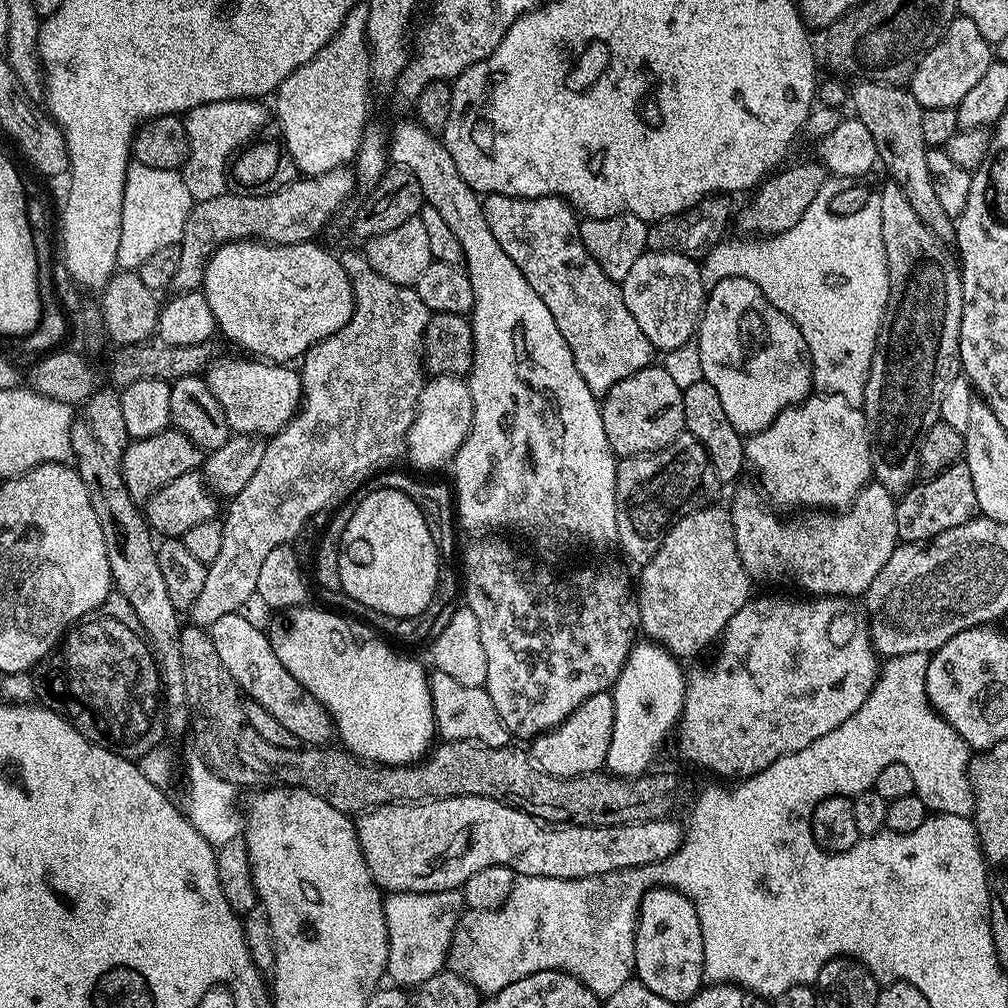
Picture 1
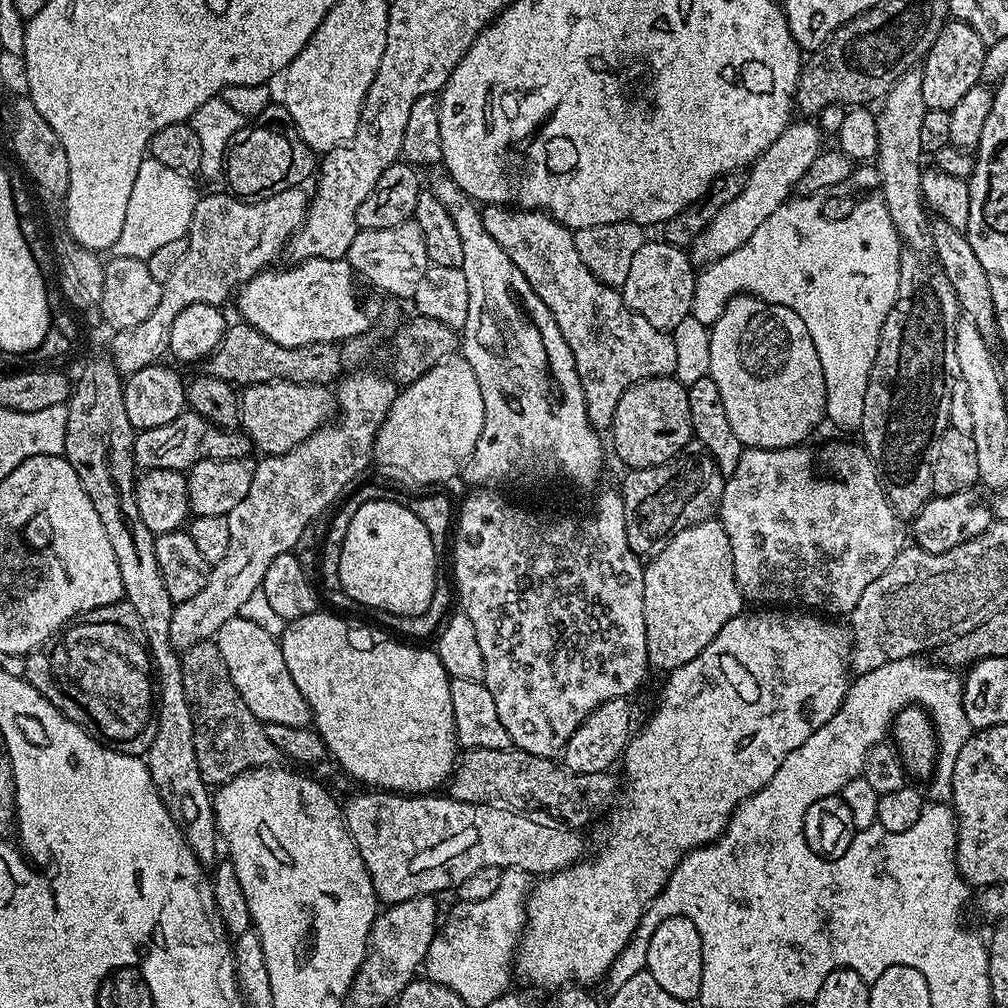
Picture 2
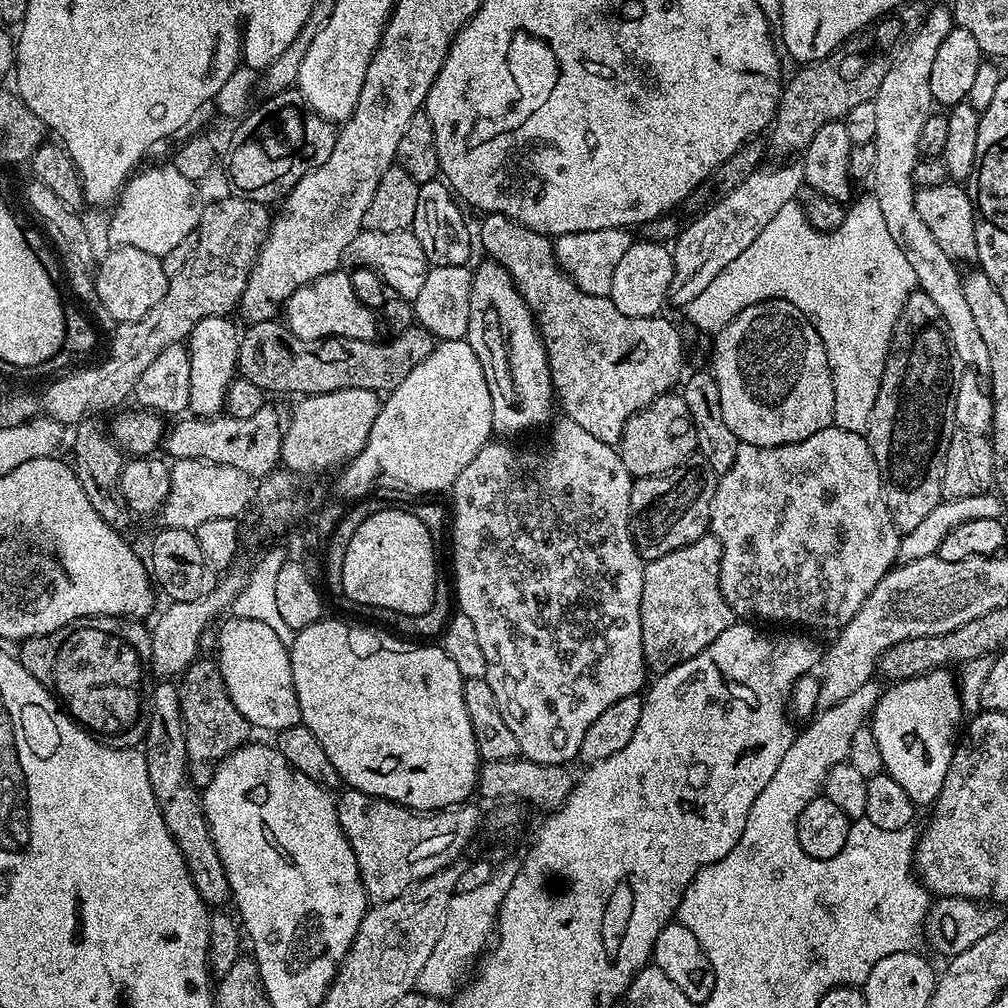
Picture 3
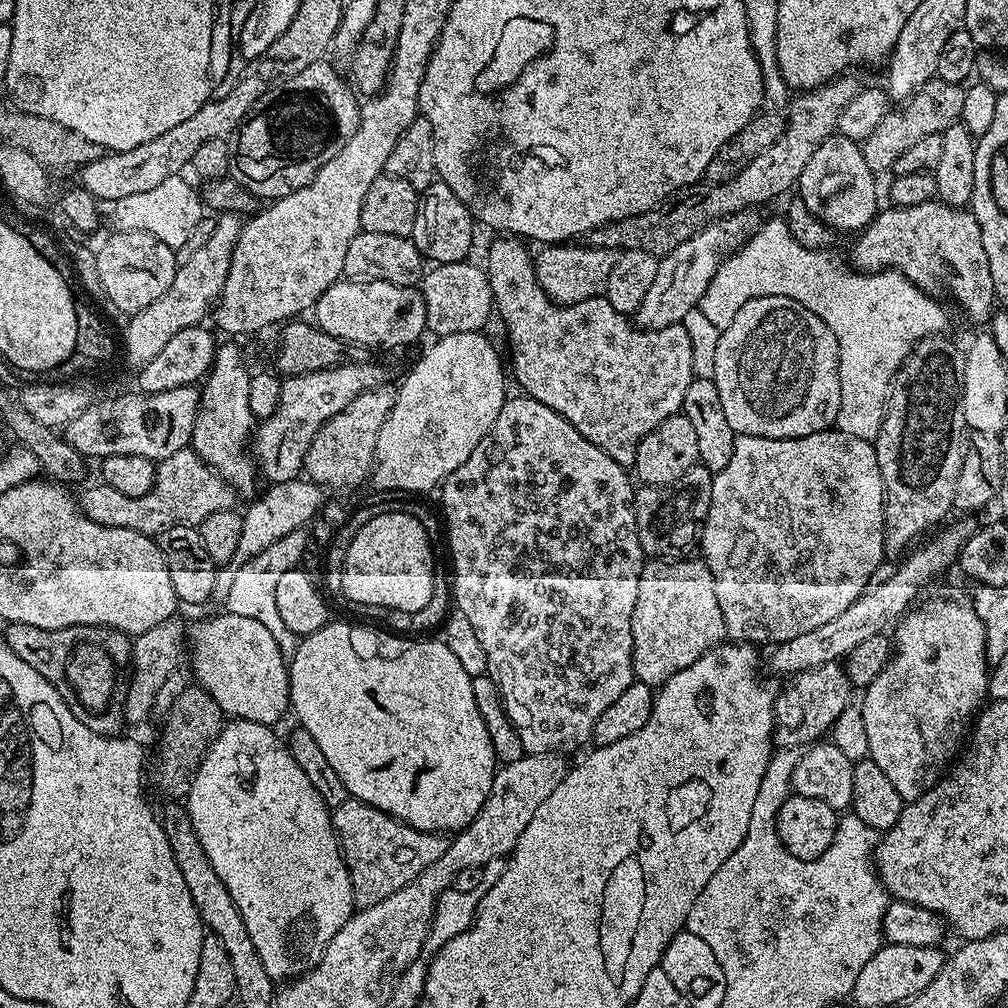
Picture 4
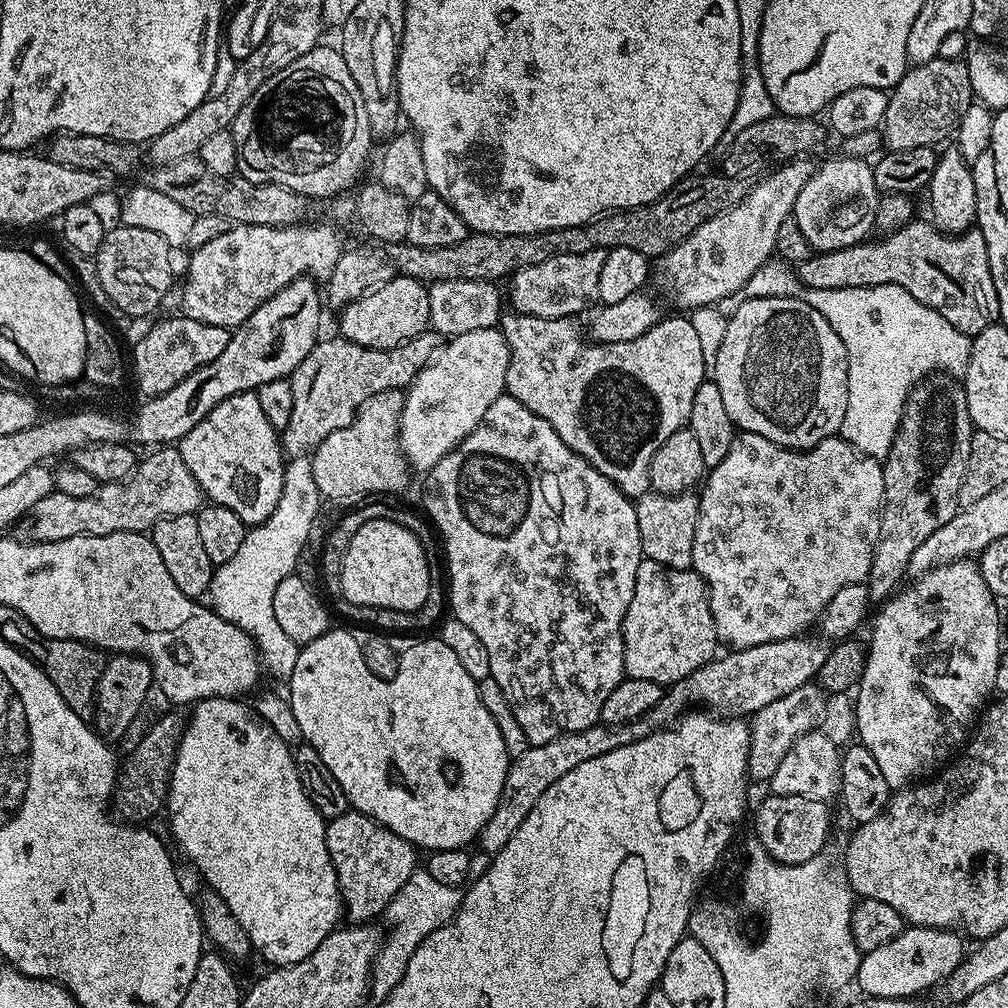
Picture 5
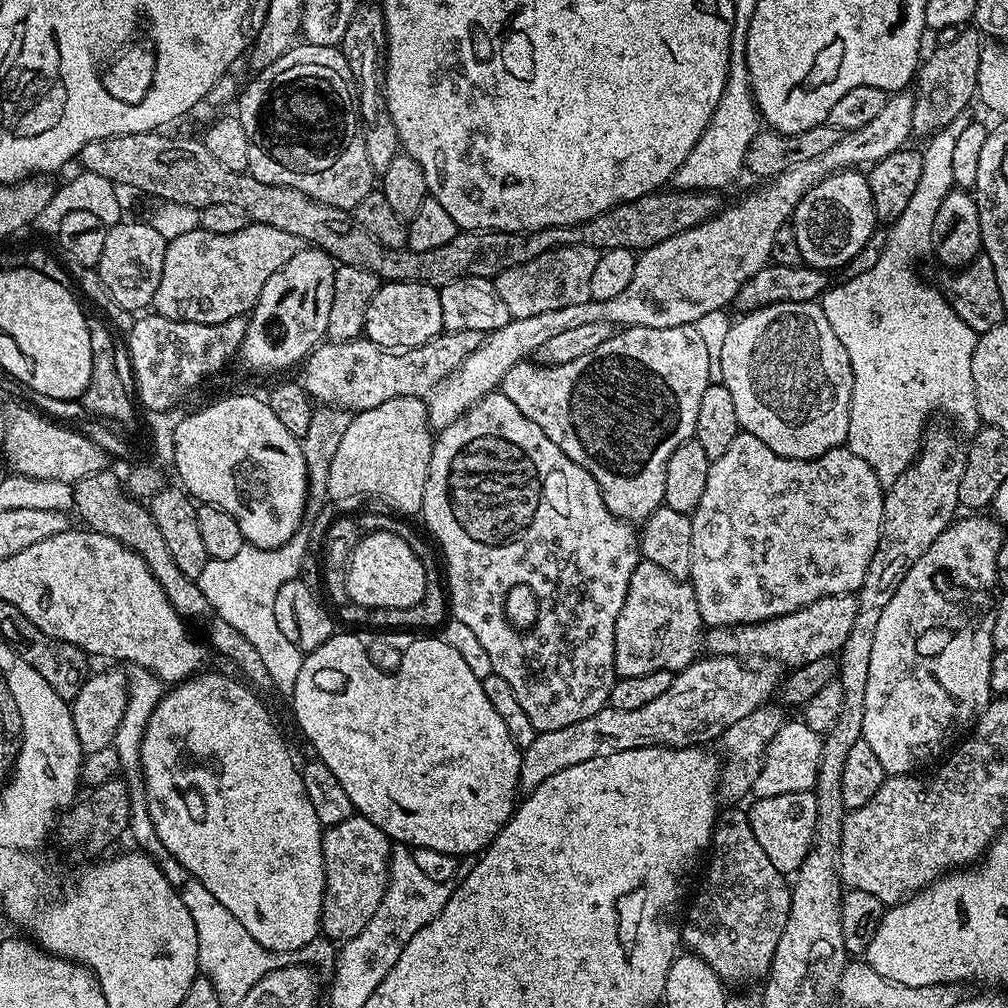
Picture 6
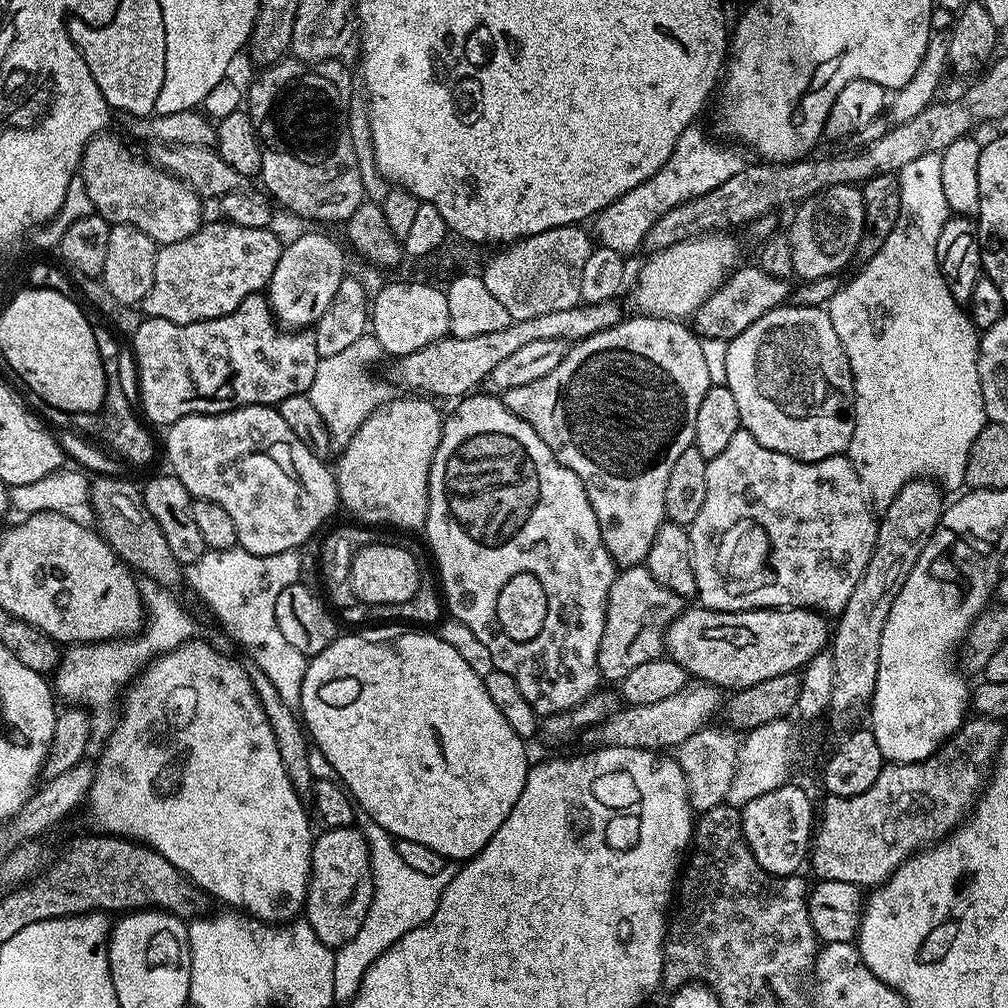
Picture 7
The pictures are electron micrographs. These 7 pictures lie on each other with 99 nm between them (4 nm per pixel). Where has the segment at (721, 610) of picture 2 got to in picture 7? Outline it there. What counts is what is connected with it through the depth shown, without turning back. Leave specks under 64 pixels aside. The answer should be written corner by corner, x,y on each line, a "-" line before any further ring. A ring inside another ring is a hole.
635,564
632,568
617,571
608,591
608,613
602,630
602,640
598,642
596,669
600,671
601,677
605,681
618,682
626,678
630,670
642,666
642,662
661,659
666,652
665,635
668,627
685,608
686,604
682,597
666,590
666,586
662,586
662,582
657,582
654,574
650,574
650,570
644,564

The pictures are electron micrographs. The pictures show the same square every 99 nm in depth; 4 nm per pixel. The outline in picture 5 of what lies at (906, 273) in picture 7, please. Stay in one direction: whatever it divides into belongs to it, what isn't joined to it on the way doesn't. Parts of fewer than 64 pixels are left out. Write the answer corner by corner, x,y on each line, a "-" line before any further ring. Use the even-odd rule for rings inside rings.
893,284
873,288
814,290
804,288
804,299
842,338
848,355
848,397
846,418
839,435
862,454
883,458
888,455
912,387
926,376
947,374
963,377
972,341
954,330
942,314
918,302
906,290

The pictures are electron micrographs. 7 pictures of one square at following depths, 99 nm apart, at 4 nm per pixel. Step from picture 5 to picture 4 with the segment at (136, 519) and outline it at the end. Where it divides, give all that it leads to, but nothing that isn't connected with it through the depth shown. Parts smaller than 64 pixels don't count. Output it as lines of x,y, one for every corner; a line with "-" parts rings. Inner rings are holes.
191,447
178,450
178,454
170,454
170,458
157,463
154,486
142,494
142,498
126,498
126,494
103,482
96,482
93,488
87,488
78,496
80,511
86,518
102,526
138,530
150,537
170,526
195,528
210,518
210,514
218,514
218,510
226,510
234,504
232,487

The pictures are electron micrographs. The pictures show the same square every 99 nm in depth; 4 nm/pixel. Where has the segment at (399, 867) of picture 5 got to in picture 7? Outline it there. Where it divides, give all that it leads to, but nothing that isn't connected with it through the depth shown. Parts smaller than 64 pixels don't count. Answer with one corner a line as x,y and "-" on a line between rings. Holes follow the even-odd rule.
359,827
329,828
321,833
312,842
312,869
302,912
318,941
339,950
358,934
370,910
372,871
366,838

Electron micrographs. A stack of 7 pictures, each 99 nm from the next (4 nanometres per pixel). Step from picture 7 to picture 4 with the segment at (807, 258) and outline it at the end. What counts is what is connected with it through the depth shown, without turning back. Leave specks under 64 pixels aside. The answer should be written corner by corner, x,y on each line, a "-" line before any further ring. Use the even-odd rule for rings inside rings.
834,134
814,150
798,185
798,197
814,218
821,220
836,234
859,233
867,228
878,211
876,205
877,177
866,166
863,147
847,134

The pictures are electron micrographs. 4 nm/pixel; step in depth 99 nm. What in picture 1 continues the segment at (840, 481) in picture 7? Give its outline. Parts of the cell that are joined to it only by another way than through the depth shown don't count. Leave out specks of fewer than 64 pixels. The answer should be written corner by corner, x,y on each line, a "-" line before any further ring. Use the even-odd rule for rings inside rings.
870,482
852,500
847,508
833,514
828,510
812,510
801,520
783,520
771,512
773,509
762,499
759,491
751,492
744,488
730,503
732,525
734,526
734,542
738,546
738,558
742,558
742,566
746,574
757,585
773,584
776,590
792,590
801,588
801,593
814,596
846,596
863,597
870,582
878,578
878,570
890,562
890,554
894,554
898,543
898,522
896,521
896,500
886,486

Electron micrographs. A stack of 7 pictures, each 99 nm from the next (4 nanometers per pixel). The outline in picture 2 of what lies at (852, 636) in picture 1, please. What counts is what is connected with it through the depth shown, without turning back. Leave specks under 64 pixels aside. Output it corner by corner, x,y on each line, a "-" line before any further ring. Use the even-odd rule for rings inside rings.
751,610
745,611
739,616
730,618
722,630
686,666
678,666
673,672
667,673
664,689
660,692
660,701
656,704
656,713
648,720
648,725
644,729
637,731
628,741
628,746
624,750
622,765
624,764
624,780
622,776
622,799
616,807
607,813
603,821
604,829
600,832
600,841
596,844
596,853
592,860
581,858
569,868
563,868
561,872
552,872
549,876
541,876
533,883
526,905
526,919
524,922
524,931
520,937
520,947
516,949
516,959
514,968
517,973
520,972
532,984
537,984
540,988
559,989
569,982
575,981
580,986
592,986
595,980
603,981
607,977
610,966
618,954
630,942
630,938
636,935
641,927
640,919
644,916
644,911
648,908
648,903
655,898
661,891
667,889
668,879
677,866
682,862
686,853
694,848
703,848
706,844
712,844
720,836
723,836
732,821
732,815
743,800
749,800
755,792
762,790
770,778
782,766
782,762
791,755
814,730
818,730
842,706
845,694
848,693
850,683
850,664
846,657
850,652
850,636
847,631
839,628
839,623
833,622
828,618
821,618
816,614
797,614
792,610

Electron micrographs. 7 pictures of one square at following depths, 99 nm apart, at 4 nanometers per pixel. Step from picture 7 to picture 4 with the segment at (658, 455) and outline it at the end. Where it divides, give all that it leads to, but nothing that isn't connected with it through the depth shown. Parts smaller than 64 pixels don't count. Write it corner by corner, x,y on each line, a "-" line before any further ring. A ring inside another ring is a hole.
507,234
497,235
495,239
496,241
488,248
486,271
488,273
488,281
490,282
490,290
492,291
495,315
504,319
504,328
508,331
508,348
512,351
511,375
512,372
516,375
517,382
524,387
521,389
527,395
533,396
538,402
542,402
542,406
550,406
550,410
562,414
562,418
566,418
570,422
570,426
574,426
574,430
578,430
578,434
582,434
582,438
586,438
586,442
598,446
598,450
602,450
610,458
614,458
614,462
625,466
635,465
636,451
642,442
642,438
646,438
646,434
650,434
650,430
654,430
666,418
677,415
683,409
684,399
686,398
686,386
690,386
690,382
694,378
692,367
696,364
696,356
692,353
691,334
684,329
686,327
683,323
668,326
662,330
640,329
636,327
635,323
625,313
614,310
614,306
610,306
607,298
583,300
573,304
556,304
538,286
534,256
531,251
528,253
524,249
526,247
525,241

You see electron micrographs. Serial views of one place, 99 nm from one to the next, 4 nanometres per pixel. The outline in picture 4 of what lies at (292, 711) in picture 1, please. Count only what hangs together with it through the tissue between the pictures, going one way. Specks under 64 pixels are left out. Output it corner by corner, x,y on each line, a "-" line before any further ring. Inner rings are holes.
227,610
221,612
221,616
200,620
187,629
195,683
218,702
225,717
276,726
290,712
286,658
262,622

